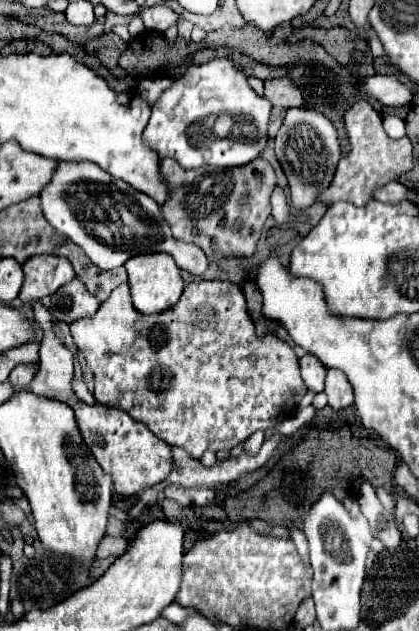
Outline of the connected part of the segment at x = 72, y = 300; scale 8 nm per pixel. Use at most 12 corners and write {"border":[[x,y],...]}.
{"border":[[77,277],[51,295],[51,313],[71,325],[97,299]]}

